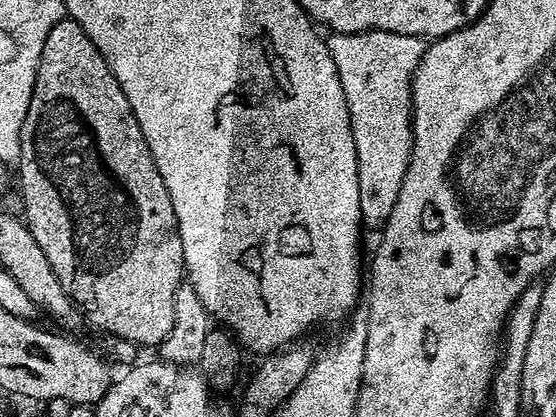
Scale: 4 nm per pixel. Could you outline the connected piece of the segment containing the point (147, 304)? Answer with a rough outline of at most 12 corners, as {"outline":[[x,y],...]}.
{"outline":[[48,33],[16,164],[92,326],[172,328],[172,197],[108,61]]}

